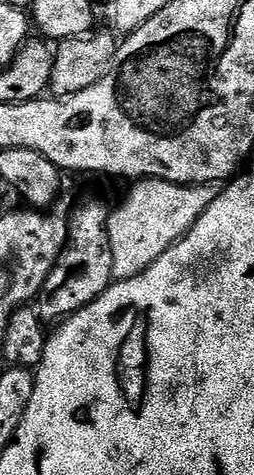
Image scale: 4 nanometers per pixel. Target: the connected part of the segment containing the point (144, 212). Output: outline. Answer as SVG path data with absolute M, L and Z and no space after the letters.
M143 179L130 187L133 188L126 193L125 200L112 208L109 217L114 280L135 277L159 261L203 217L215 194L209 185L168 183L162 179Z

